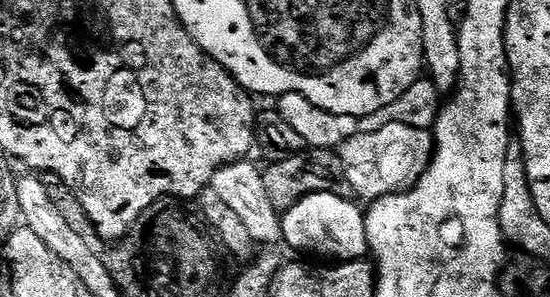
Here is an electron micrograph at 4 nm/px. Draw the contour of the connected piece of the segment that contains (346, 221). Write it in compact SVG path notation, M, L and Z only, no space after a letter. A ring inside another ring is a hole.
M322 191L316 195L297 201L282 212L282 242L288 243L295 251L308 251L311 255L328 255L331 261L361 259L368 254L367 234L365 233L365 211L358 202L350 203L342 199L342 194Z

